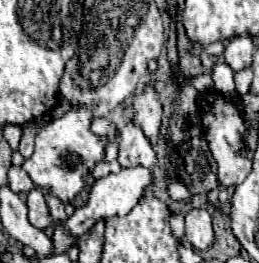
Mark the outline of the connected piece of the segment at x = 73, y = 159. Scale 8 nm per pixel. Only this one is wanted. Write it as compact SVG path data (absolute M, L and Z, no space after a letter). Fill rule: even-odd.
M73 107L61 119L53 119L49 125L41 127L35 137L35 153L23 163L37 187L49 187L63 203L69 203L83 189L83 175L87 175L95 163L105 155L107 137L97 137L89 131L91 111L83 107Z

